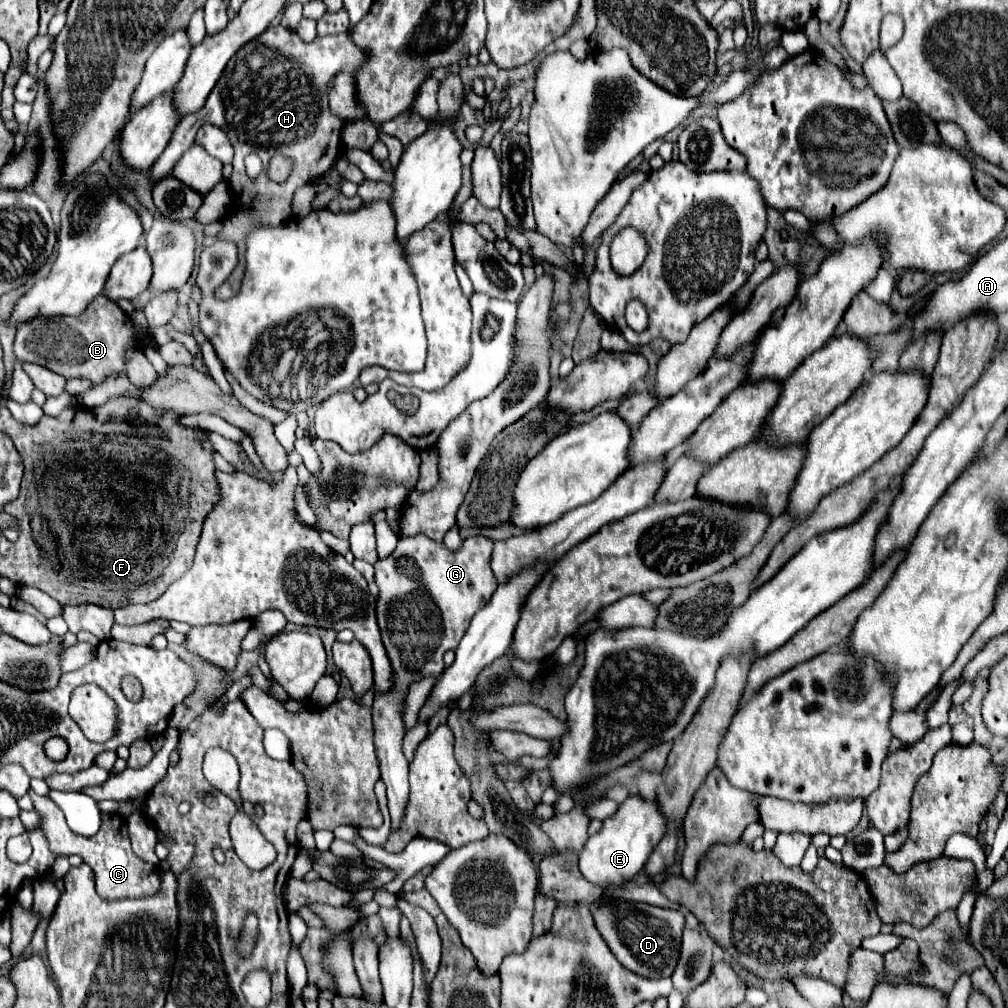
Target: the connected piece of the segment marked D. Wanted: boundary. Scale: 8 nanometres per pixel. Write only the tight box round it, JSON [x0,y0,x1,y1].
[590,899,684,979]

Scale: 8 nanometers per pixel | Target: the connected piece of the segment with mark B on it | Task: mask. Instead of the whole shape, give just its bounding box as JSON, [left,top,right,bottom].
[14,295,148,383]

